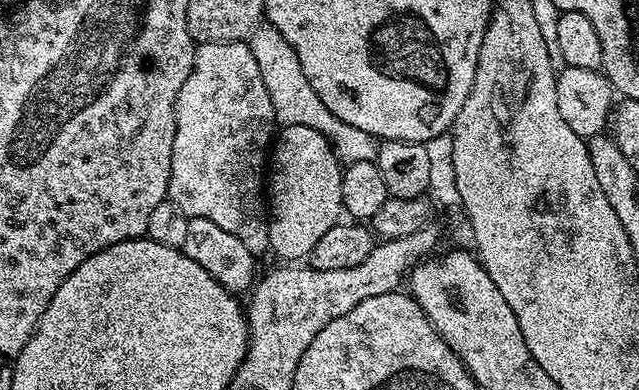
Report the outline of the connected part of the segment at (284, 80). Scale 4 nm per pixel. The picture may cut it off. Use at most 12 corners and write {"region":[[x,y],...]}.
{"region":[[272,24],[249,37],[275,123],[317,130],[340,165],[374,160],[380,141],[341,122],[309,86]]}

